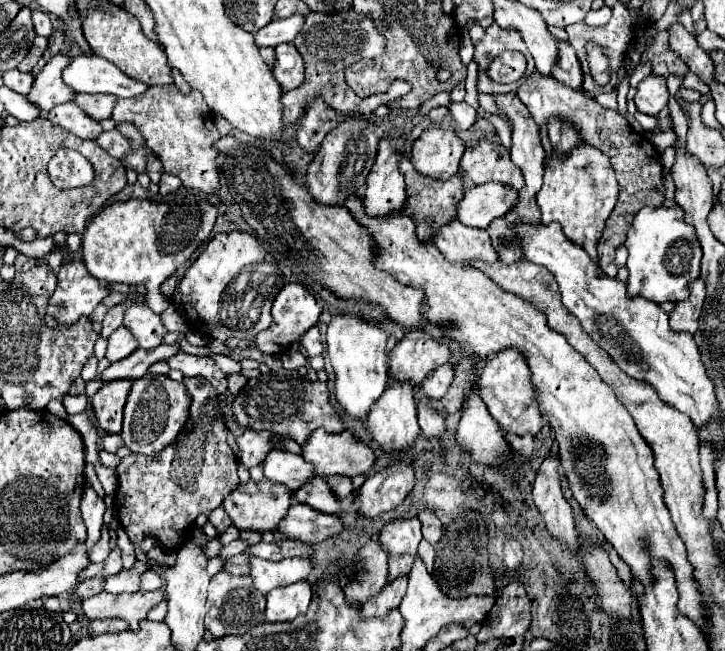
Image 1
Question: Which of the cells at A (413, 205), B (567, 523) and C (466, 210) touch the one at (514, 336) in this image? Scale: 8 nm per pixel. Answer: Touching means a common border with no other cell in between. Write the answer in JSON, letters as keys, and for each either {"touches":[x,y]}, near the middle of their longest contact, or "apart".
{"A":{"touches":[416,225]},"B":{"touches":[560,465]},"C":"apart"}

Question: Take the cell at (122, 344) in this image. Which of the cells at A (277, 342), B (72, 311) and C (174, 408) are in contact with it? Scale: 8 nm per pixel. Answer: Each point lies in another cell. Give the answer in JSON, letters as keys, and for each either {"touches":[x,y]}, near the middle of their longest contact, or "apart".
{"A":"apart","B":"apart","C":"apart"}

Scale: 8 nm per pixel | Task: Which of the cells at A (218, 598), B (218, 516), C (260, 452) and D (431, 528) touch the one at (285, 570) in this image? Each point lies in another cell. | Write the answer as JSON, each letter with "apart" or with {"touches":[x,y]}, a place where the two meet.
{"A":{"touches":[254,586]},"B":"apart","C":"apart","D":"apart"}

